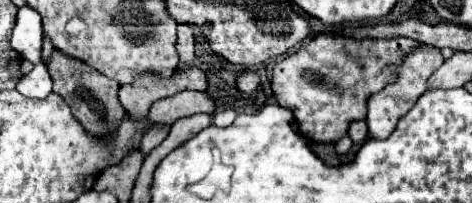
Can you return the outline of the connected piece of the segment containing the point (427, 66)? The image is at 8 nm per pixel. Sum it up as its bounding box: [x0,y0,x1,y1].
[367,45,443,139]

